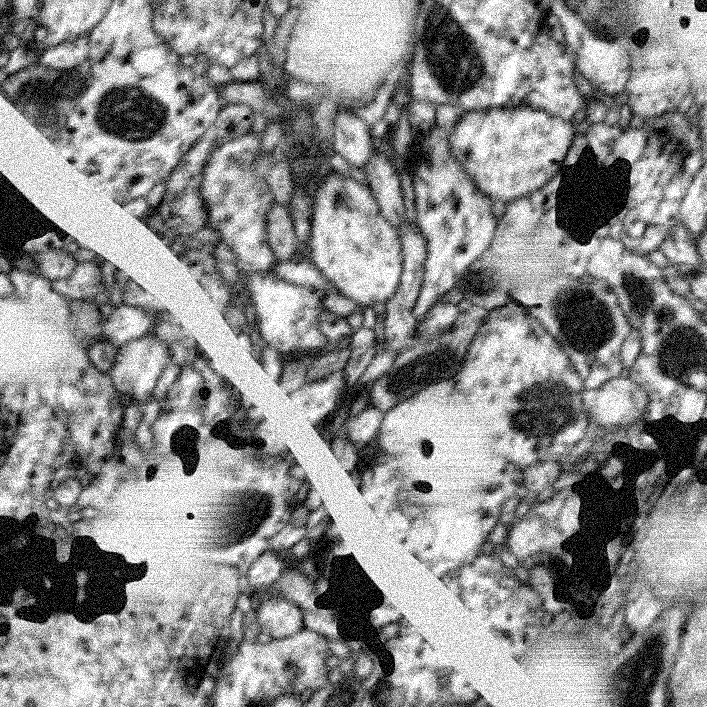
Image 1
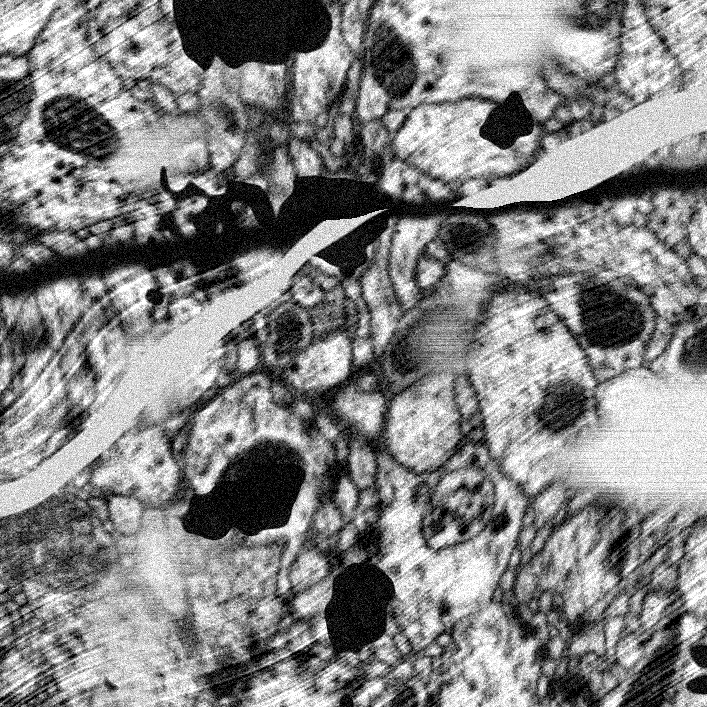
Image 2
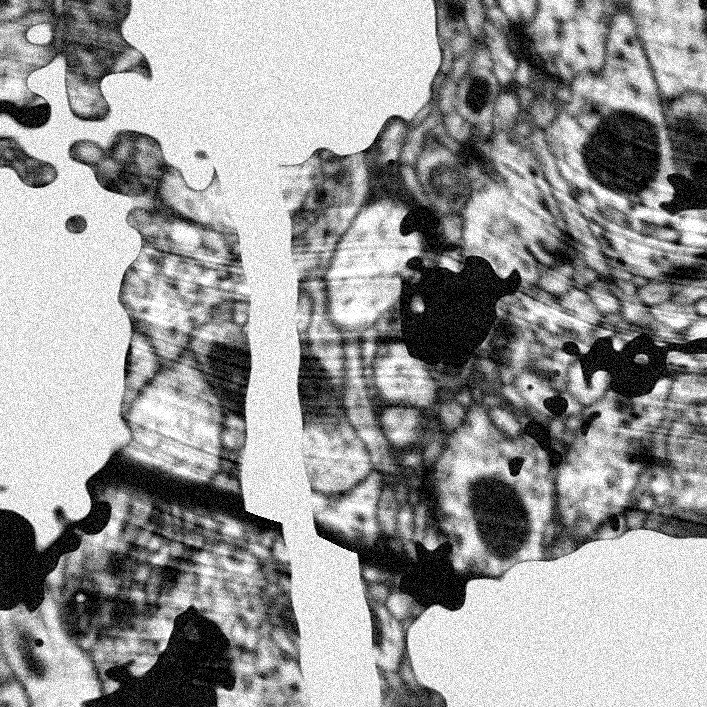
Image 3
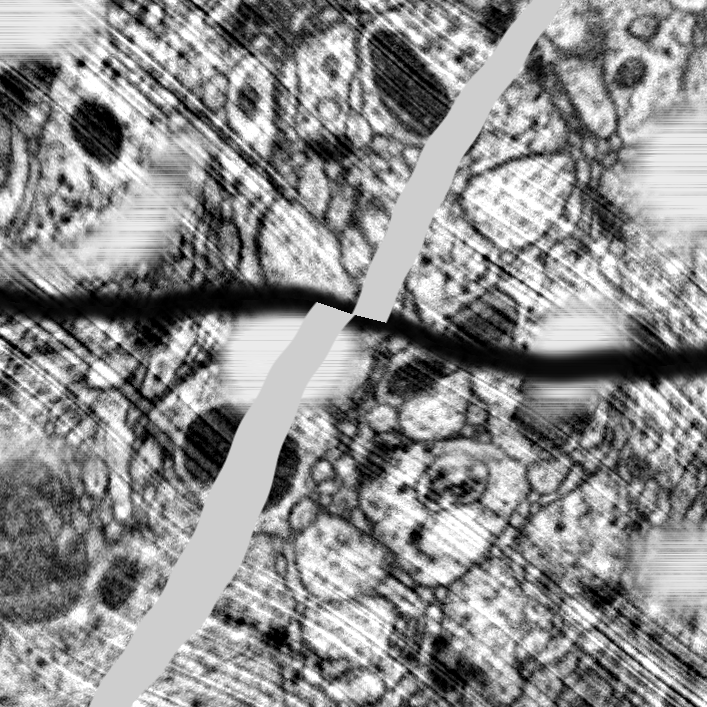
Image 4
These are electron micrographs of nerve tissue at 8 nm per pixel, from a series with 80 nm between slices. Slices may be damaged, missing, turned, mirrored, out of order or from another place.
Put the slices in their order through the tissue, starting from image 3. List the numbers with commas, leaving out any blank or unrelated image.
3, 2, 1, 4

